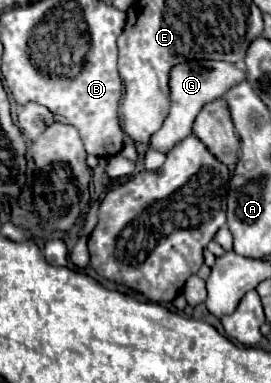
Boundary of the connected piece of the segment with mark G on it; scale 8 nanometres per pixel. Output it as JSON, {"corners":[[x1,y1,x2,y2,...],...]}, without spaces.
{"corners":[[194,60,194,62,182,62,178,66,174,66,170,72,170,98,172,98,170,114,164,120,162,128,152,134,150,146,154,146,160,152,172,150,180,140,184,140,186,136,192,134,192,124,194,124,198,112,202,110,202,106,224,96,232,86,236,86,244,78,246,78,246,70,236,64,230,64,230,62,214,62,214,60,198,62,198,60]]}

